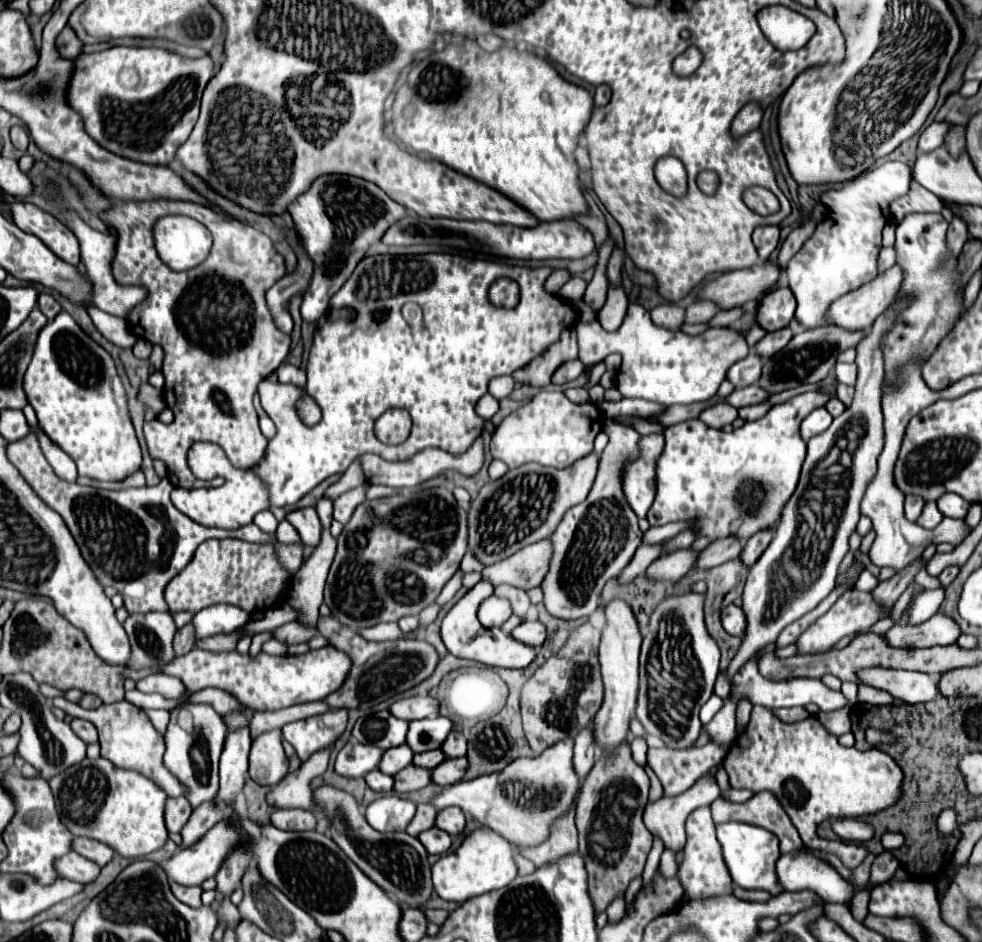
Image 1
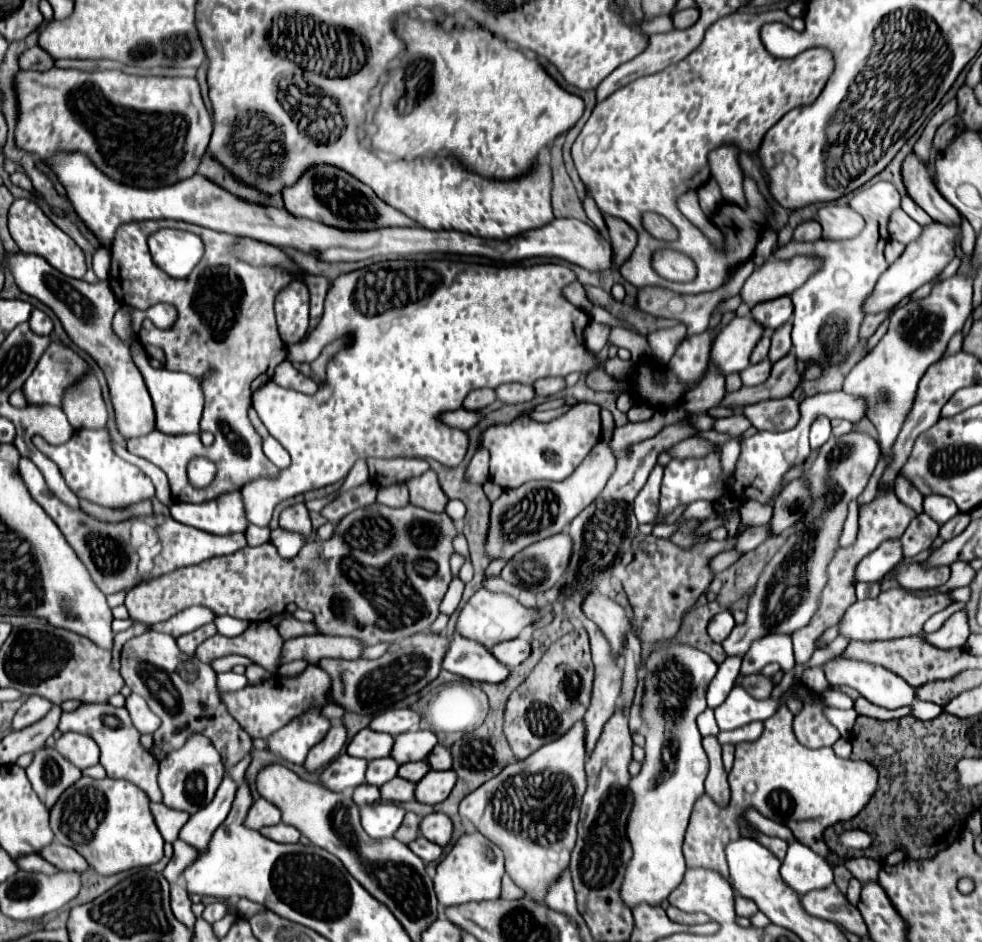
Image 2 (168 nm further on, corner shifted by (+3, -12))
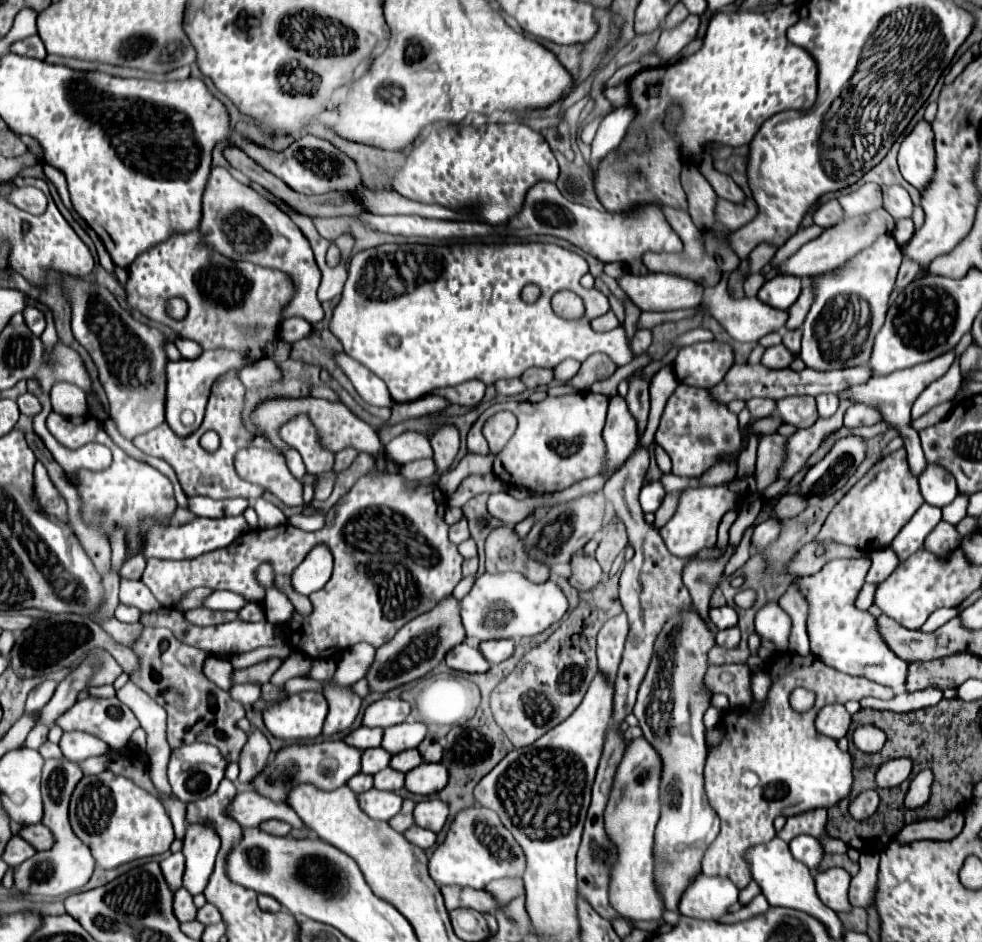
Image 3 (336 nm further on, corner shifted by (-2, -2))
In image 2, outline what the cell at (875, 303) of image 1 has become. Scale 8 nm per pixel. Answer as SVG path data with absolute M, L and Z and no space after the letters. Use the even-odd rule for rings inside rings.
M929 224L925 226L923 234L919 240L911 242L905 252L887 268L887 272L883 272L883 276L879 278L875 290L871 292L871 296L867 296L865 304L863 304L863 316L869 314L881 314L887 310L893 310L895 306L899 306L911 292L915 292L919 286L923 286L925 282L929 282L933 276L937 276L955 256L953 246L955 246L955 238L961 240L961 228L947 228L943 224Z

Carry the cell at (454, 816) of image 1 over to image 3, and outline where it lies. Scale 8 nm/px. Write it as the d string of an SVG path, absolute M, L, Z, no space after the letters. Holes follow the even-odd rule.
M434 798L434 800L422 800L414 806L414 822L426 830L440 832L448 818L448 806Z

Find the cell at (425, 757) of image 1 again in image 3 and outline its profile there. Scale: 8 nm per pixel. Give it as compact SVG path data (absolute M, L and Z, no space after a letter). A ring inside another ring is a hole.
M416 748L412 750L404 750L400 754L394 754L390 760L390 768L398 770L398 772L410 772L412 768L416 768L422 762L422 756Z

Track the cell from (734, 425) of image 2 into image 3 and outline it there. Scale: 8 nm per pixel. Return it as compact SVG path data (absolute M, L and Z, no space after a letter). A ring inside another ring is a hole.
M752 398L748 400L746 404L750 408L750 414L752 418L766 418L766 416L772 416L774 414L774 406L776 406L776 400L772 398Z

